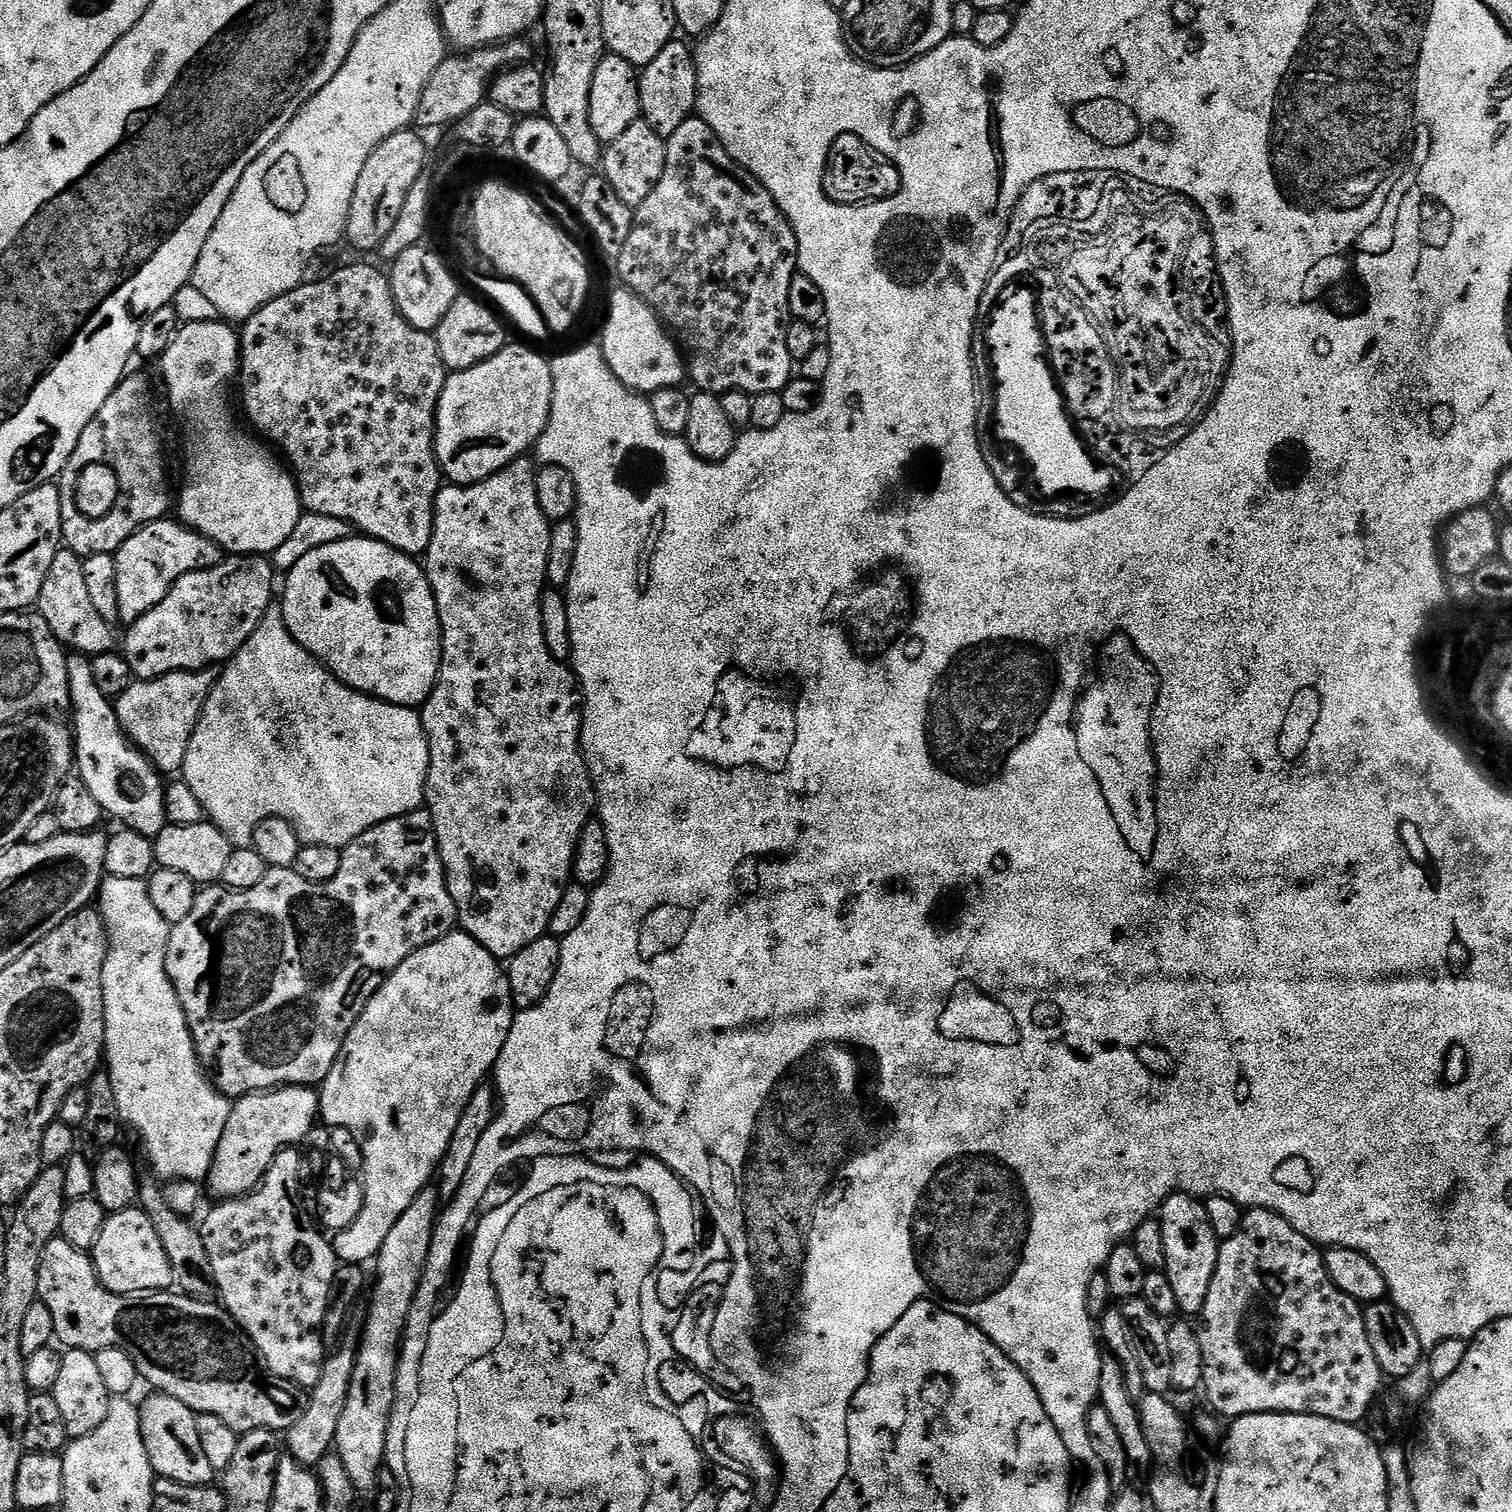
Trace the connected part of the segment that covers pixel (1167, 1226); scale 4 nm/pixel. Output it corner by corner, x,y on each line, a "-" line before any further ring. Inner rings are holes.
1175,1192
1164,1200
1158,1219
1162,1238
1166,1241
1166,1262
1162,1271
1170,1278
1180,1312
1188,1318
1199,1317
1206,1306
1206,1294
1210,1294
1210,1282
1214,1278
1214,1266
1218,1266
1222,1241
1214,1234
1214,1226
1210,1226
1210,1214
1206,1214
1204,1200
1186,1192

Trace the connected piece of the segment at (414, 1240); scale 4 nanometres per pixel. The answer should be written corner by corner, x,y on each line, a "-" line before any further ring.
432,1186
422,1189
418,1198
414,1198
414,1202
410,1202
410,1207
402,1213
402,1218
394,1222
386,1242
382,1242
380,1255
374,1261
376,1285
370,1288
372,1301
368,1304
364,1333
358,1336
354,1378
350,1378
350,1398
346,1398
346,1410
342,1410
342,1418
338,1418
334,1445
335,1455
342,1458
342,1466
346,1466
346,1474
350,1474
350,1482
360,1494
377,1491
380,1472
386,1464
386,1438
390,1431
388,1419
396,1401
396,1375
404,1327
408,1325
408,1315
418,1294
441,1208
439,1191

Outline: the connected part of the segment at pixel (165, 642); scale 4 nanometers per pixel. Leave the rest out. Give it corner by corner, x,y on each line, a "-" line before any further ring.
236,554
214,565
212,568
207,568
201,572
191,572
182,578
178,578
173,582
172,589
168,591
166,598
162,598
162,602
158,602
158,606
154,606
146,614
142,614
136,619
134,623
127,625
125,632
128,633
122,636
122,654
130,666
133,677
135,677
136,680
153,680
155,676
165,676
171,672
196,672
199,668
220,666
231,660
236,651
244,645
246,638
250,638
250,634
254,634
254,630
262,622
266,610
274,602
274,596
272,596
272,574
274,575
274,567
271,559
265,558
264,556

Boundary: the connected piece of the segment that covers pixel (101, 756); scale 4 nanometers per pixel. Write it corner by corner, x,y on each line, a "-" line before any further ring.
79,654
68,656
68,689
70,690
70,727
74,733
74,768
78,779
86,782
86,790
94,794
98,806
109,817
117,820
117,825
140,835
155,838
168,823
164,809
164,789
166,787
161,773
157,772
151,760
129,740
116,717
116,705
94,683
94,670
89,657

